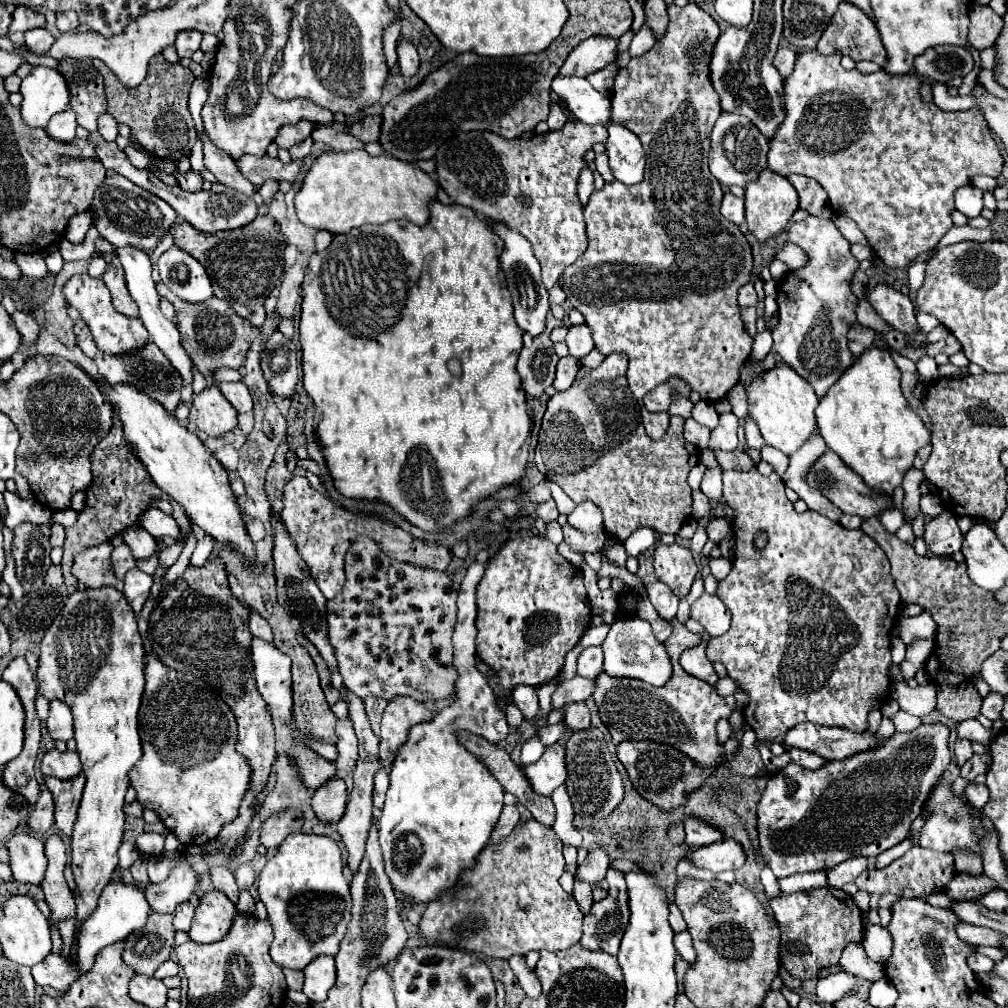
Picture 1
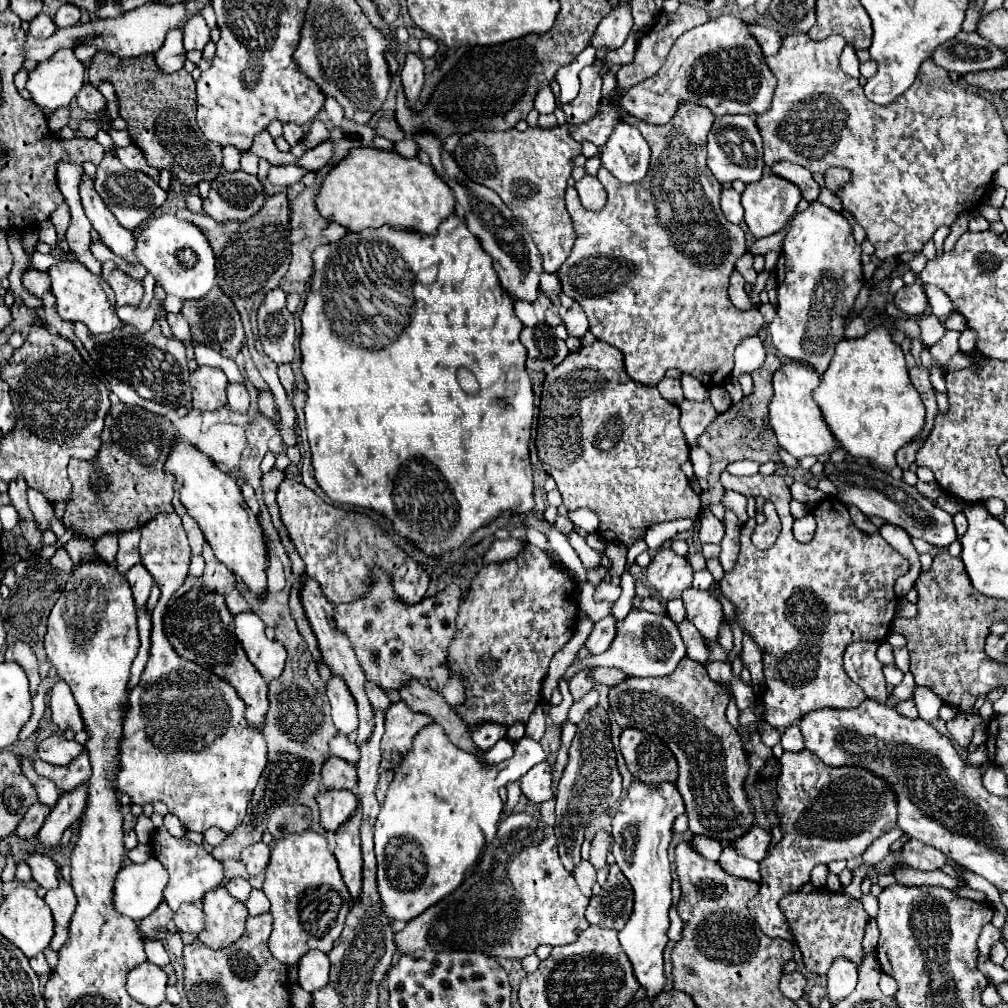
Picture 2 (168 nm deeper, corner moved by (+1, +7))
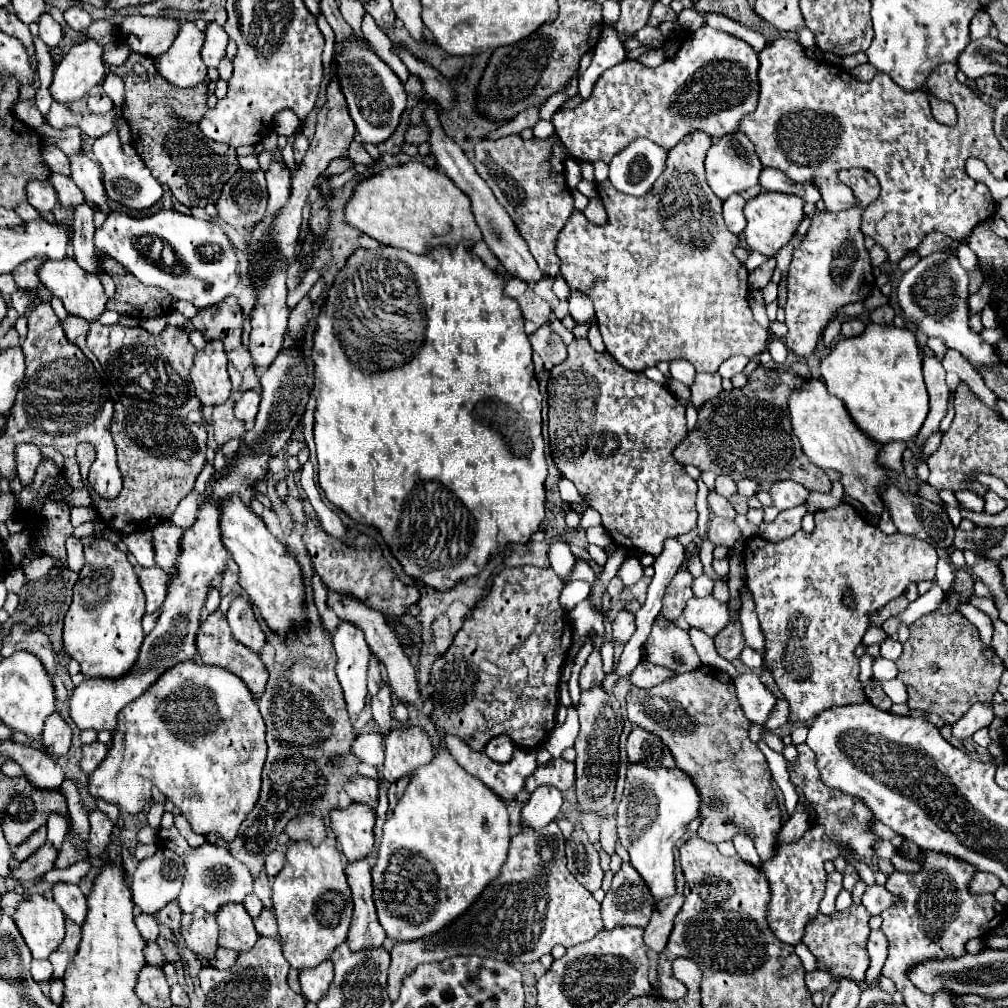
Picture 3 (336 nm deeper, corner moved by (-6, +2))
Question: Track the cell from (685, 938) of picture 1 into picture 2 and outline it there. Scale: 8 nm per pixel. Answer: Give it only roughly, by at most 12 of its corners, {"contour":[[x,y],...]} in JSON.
{"contour":[[675,908],[669,910],[669,940],[679,940],[683,922]]}

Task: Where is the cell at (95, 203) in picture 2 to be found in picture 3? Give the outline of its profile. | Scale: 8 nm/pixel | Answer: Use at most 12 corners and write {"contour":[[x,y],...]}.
{"contour":[[86,155],[70,157],[72,181],[94,211],[110,213],[102,171]]}

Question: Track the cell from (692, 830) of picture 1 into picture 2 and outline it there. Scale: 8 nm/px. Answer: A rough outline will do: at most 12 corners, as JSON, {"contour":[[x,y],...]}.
{"contour":[[703,664],[609,690],[621,728],[675,754],[689,830],[741,838],[755,810],[731,696]]}

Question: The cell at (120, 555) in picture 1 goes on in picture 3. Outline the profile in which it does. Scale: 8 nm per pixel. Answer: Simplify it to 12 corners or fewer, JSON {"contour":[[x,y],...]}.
{"contour":[[130,533],[122,545],[140,567],[154,567],[152,535]]}

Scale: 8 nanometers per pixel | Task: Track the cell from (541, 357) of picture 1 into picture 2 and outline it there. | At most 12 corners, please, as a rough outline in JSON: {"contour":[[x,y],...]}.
{"contour":[[547,324],[523,328],[527,370],[541,372],[569,354]]}

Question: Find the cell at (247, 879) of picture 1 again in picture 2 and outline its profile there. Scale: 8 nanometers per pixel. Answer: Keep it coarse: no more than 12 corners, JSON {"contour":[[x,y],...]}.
{"contour":[[247,846],[241,852],[241,862],[251,876],[267,868],[269,846]]}

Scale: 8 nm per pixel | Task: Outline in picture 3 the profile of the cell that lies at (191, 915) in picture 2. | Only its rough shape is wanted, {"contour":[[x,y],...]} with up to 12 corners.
{"contour":[[196,909],[182,915],[188,949],[212,957],[218,947],[216,915]]}

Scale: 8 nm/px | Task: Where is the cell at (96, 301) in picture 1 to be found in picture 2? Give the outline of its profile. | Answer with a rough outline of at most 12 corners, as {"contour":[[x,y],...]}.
{"contour":[[81,262],[47,274],[63,320],[93,334],[123,324],[103,276]]}

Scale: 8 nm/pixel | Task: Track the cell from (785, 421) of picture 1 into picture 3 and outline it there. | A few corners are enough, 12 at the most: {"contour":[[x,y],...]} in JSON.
{"contour":[[808,377],[788,399],[810,463],[842,475],[844,493],[882,517],[880,445],[826,383]]}

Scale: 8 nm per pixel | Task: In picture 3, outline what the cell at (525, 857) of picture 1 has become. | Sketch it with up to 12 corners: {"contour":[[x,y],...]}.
{"contour":[[520,827],[456,921],[390,951],[408,969],[480,955],[532,963],[602,931],[564,835]]}

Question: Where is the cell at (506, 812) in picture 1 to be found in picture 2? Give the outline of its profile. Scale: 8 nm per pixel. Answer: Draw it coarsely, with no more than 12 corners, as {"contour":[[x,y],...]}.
{"contour":[[519,780],[507,784],[509,800],[505,812],[509,814],[513,806],[519,802],[521,788]]}

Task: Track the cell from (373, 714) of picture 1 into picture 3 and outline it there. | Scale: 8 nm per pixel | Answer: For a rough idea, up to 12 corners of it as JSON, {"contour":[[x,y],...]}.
{"contour":[[370,657],[368,669],[368,693],[378,695],[382,687],[380,663],[376,657]]}

